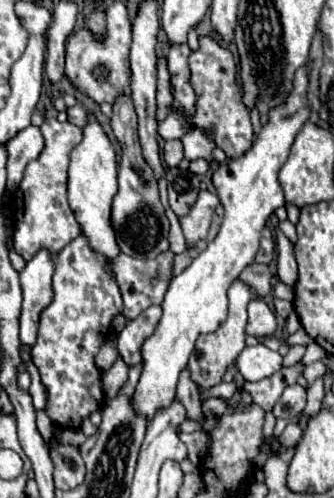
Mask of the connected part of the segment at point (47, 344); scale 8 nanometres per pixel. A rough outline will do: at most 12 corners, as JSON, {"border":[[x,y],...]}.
{"border":[[84,235],[54,263],[30,353],[52,423],[104,403],[94,357],[122,313]]}

